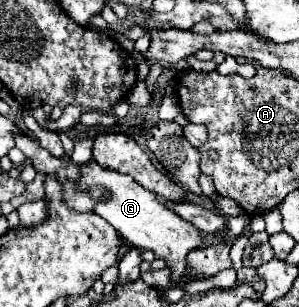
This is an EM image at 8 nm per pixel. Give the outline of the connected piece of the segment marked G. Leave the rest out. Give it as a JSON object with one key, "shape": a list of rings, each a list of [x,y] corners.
{"shape":[[[91,161],[89,165],[83,165],[81,179],[77,181],[77,187],[81,191],[87,191],[91,187],[107,189],[109,191],[109,199],[97,203],[95,205],[95,213],[101,215],[107,223],[111,223],[115,227],[115,231],[123,239],[127,239],[135,247],[151,249],[155,253],[155,257],[163,259],[167,263],[167,267],[171,269],[171,281],[173,283],[181,283],[181,285],[187,283],[185,257],[187,257],[189,251],[201,247],[201,241],[203,241],[199,231],[189,221],[181,219],[177,213],[167,209],[165,203],[161,199],[157,199],[155,193],[143,189],[131,177],[115,173],[115,171],[109,171],[109,169],[103,169],[95,161]]]}

